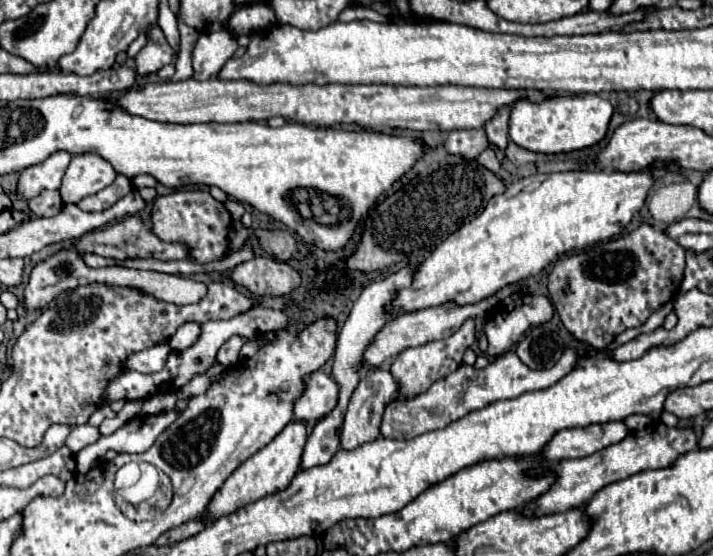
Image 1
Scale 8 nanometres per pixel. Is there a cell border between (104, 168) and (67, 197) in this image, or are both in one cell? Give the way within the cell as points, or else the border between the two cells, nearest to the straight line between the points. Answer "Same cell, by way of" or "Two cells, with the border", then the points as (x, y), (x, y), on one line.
Same cell, by way of (96, 166)

